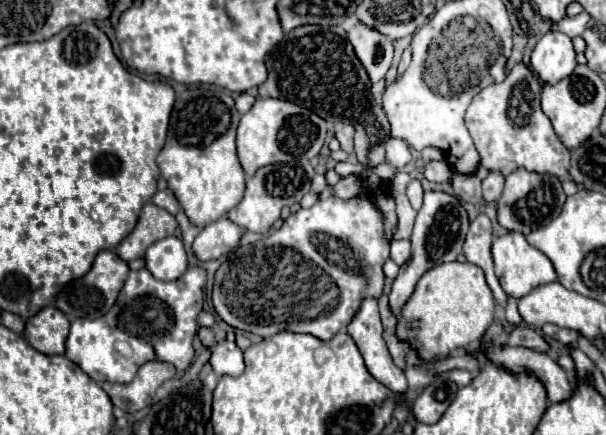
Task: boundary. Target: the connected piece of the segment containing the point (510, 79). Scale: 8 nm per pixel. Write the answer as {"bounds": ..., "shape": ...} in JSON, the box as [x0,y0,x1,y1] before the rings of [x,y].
{"bounds":[466,64,572,180],"shape":[[[516,64],[510,70],[510,74],[504,78],[504,82],[492,84],[474,96],[472,104],[466,110],[466,128],[474,138],[476,150],[480,154],[480,164],[490,172],[500,172],[502,176],[510,176],[518,168],[526,168],[528,172],[544,172],[544,174],[556,176],[558,180],[572,180],[568,172],[570,150],[560,142],[560,138],[552,130],[548,116],[540,110],[540,90],[542,90],[542,84],[538,76],[528,66]]]}

